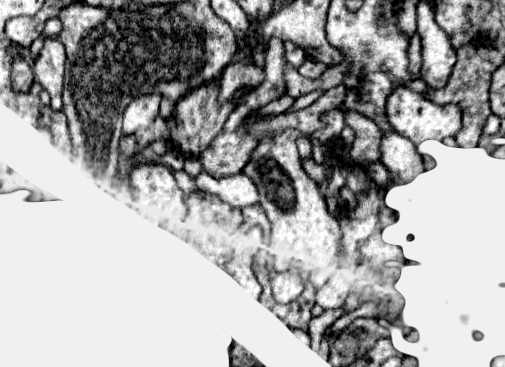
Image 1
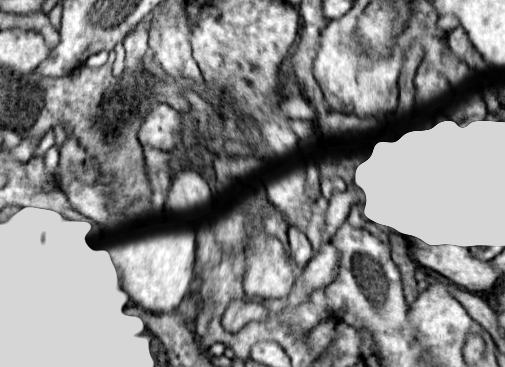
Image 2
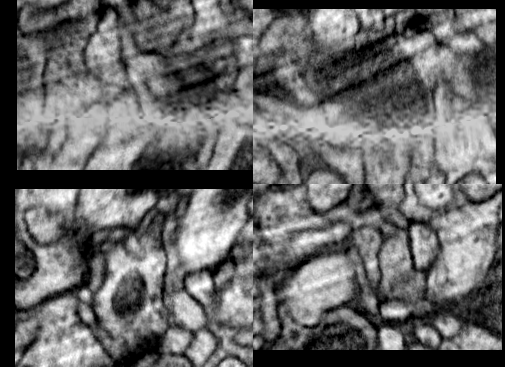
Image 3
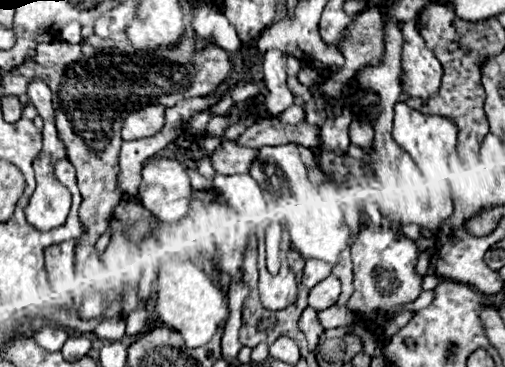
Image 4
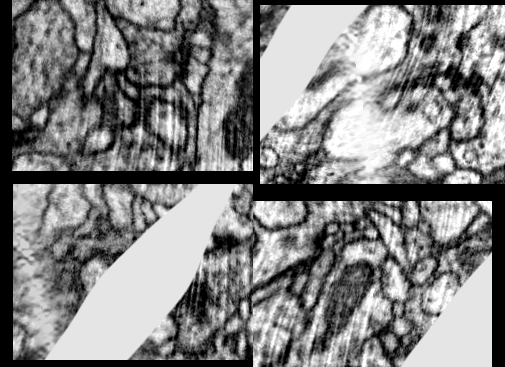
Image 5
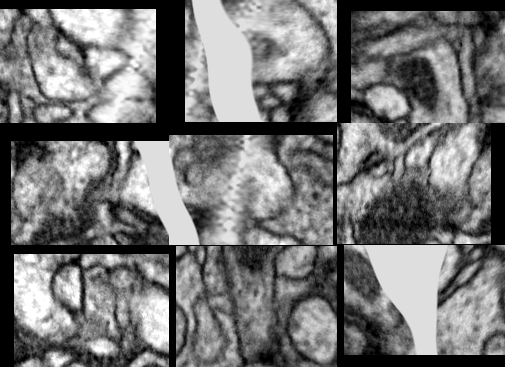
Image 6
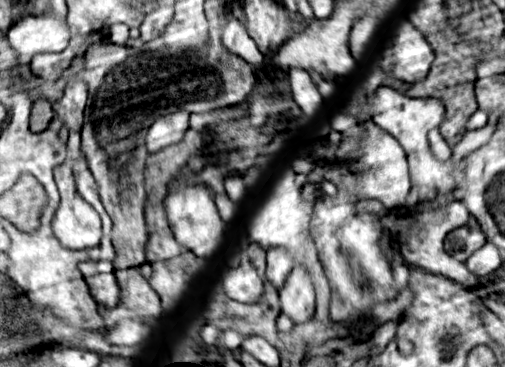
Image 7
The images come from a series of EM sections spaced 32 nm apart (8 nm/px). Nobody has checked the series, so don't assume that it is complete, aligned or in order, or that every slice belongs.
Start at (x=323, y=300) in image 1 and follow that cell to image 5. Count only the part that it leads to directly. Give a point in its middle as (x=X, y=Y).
(x=395, y=286)

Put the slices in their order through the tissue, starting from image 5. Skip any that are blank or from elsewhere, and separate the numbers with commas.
5, 2, 6, 3, 4, 7, 1

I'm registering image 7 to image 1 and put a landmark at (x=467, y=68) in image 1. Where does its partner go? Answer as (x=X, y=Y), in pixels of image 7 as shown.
(x=447, y=64)

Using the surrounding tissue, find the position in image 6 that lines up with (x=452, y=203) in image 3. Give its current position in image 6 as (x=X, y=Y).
(x=191, y=359)

